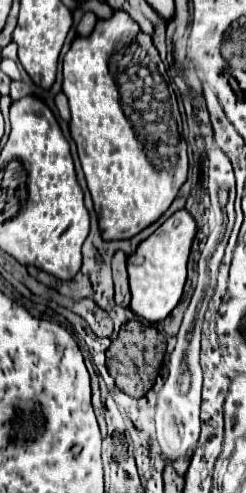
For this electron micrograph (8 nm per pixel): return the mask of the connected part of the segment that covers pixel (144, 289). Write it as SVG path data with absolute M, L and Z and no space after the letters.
M177 210L127 258L129 288L131 288L129 308L133 310L133 314L149 322L159 322L165 320L169 312L177 306L187 278L187 258L195 232L197 224L193 216L187 210Z

